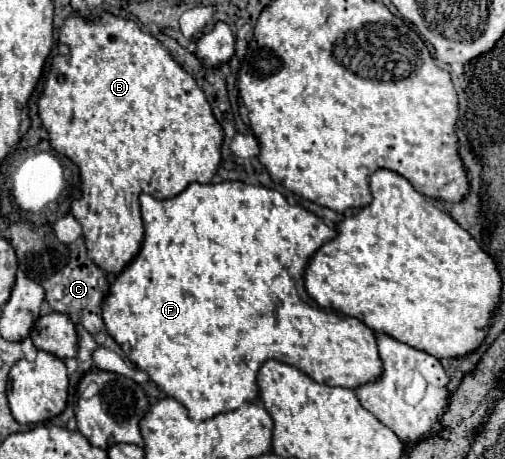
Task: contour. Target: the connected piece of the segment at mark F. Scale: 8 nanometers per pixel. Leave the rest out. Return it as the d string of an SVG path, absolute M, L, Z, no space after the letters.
M193 182L189 184L181 194L167 198L167 200L155 200L153 196L143 194L141 196L141 214L143 214L143 224L145 224L145 240L141 246L139 256L117 276L115 284L111 284L109 294L103 302L103 320L107 326L107 332L117 340L117 344L123 348L127 358L137 364L139 370L147 372L149 378L171 398L181 402L189 410L189 418L195 422L209 420L217 414L237 410L243 404L255 402L259 398L259 388L257 388L257 370L267 362L267 360L279 360L285 364L295 366L297 370L305 372L319 384L327 386L341 386L341 388L359 388L363 382L375 382L379 374L383 372L383 362L379 362L379 350L375 342L375 332L365 326L357 318L349 316L337 316L333 312L325 312L319 308L311 296L305 290L305 268L311 260L311 256L335 238L335 230L319 218L313 212L305 210L303 206L295 204L291 206L277 190L265 188L265 186L249 186L243 182L221 182L221 184L199 184Z

